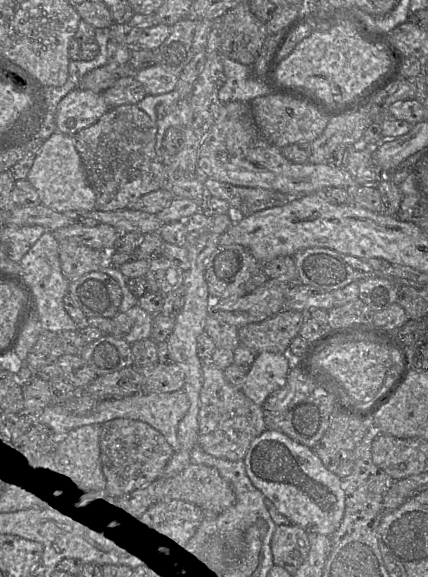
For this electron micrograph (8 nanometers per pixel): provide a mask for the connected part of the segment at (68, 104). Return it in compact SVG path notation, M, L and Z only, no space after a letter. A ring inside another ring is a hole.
M75 88L57 105L57 131L74 136L78 131L96 123L109 109L101 93Z

